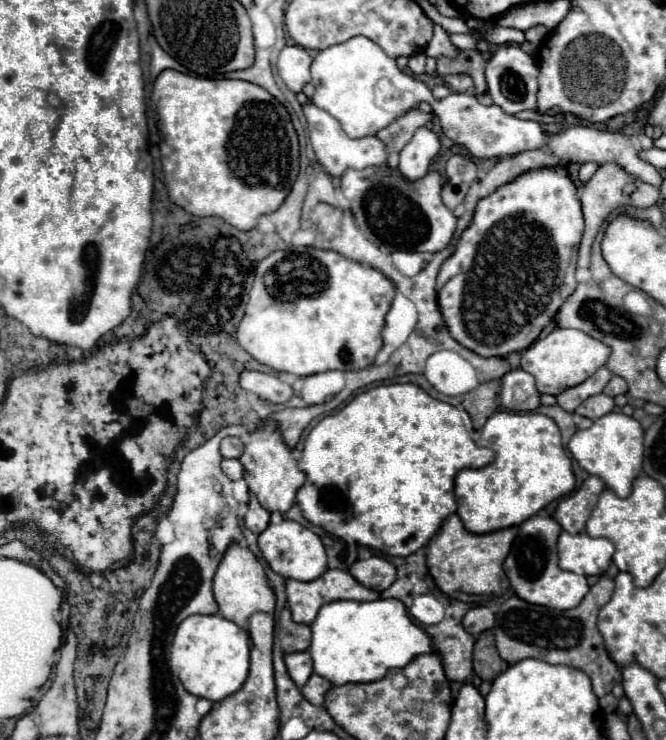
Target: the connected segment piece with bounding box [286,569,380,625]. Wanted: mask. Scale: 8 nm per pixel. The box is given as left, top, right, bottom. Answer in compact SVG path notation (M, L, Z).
M328 569L324 575L320 575L318 579L314 581L308 581L308 583L302 583L302 581L294 581L294 579L288 579L286 581L286 595L288 595L288 609L292 613L292 619L296 623L306 623L310 625L318 613L318 609L326 603L332 603L332 601L338 601L338 599L352 599L352 601L374 601L378 599L380 595L368 587L362 587L348 571L344 569Z

